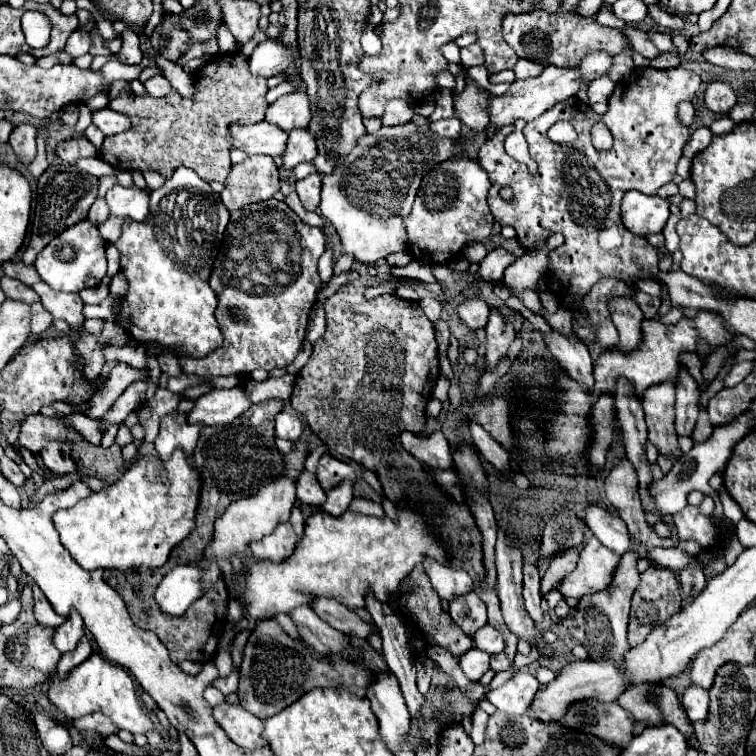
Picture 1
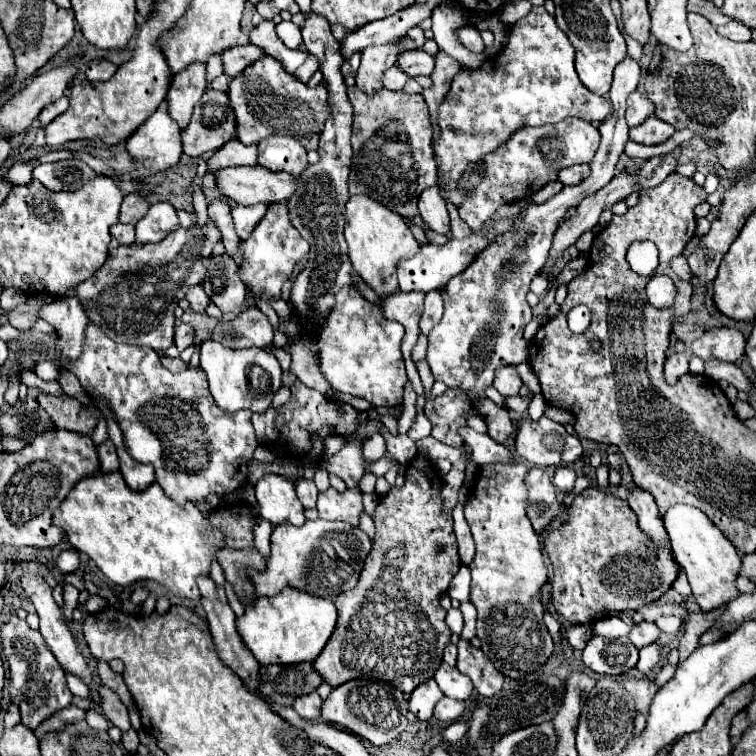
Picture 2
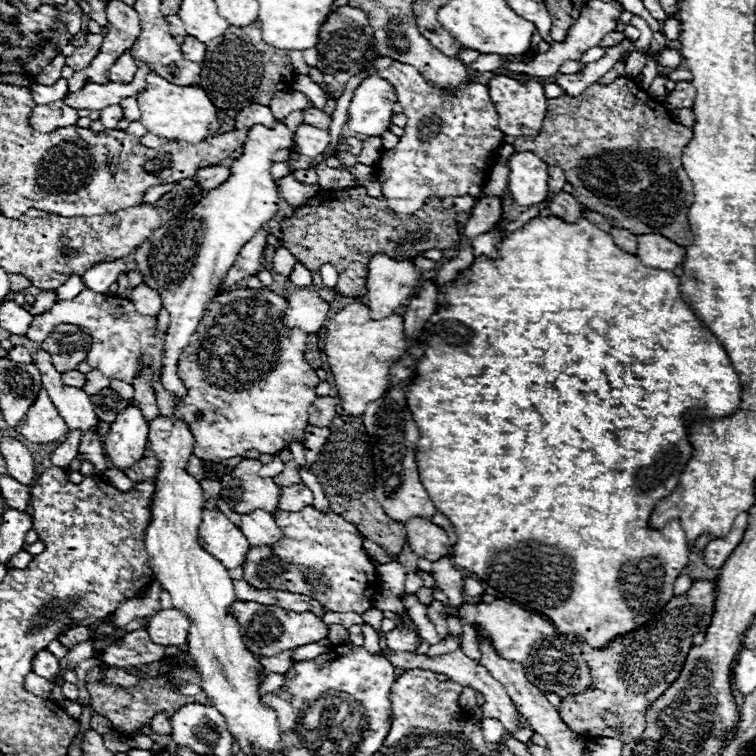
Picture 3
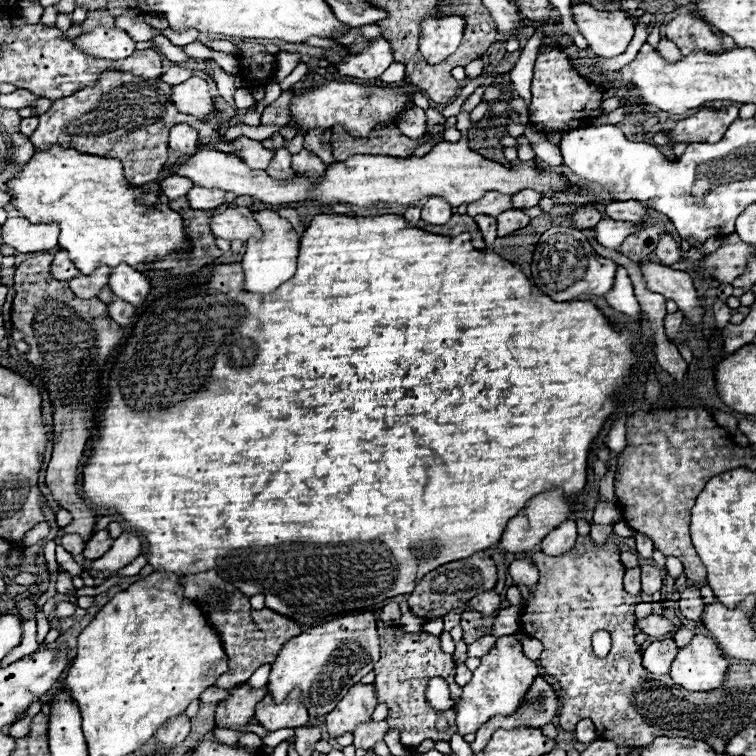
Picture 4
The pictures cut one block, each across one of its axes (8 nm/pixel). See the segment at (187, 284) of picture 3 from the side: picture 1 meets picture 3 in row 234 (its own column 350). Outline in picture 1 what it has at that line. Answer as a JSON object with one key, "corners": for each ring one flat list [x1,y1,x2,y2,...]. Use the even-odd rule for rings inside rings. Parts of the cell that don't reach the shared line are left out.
{"corners":[[406,122,404,126,382,126,378,132,358,138,352,154,348,154,346,160,336,166,336,172,322,176,322,202,318,206,320,214,334,224,342,240,344,252,352,254,362,264,374,264,380,258,402,252,408,242,402,218,412,212,412,202,424,174,436,164,452,158,460,148,464,148,464,138,436,138,436,134,430,132,430,126,416,126,414,122]]}

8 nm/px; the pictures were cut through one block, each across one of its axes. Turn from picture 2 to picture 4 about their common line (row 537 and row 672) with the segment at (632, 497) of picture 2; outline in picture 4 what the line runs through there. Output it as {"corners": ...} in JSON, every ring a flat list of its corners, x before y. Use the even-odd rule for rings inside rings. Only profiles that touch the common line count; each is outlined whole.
{"corners":[[664,638,664,640,656,640,652,642,644,652,642,652,642,664,648,672,660,676,660,674,668,674,668,668,674,660,678,652,678,646,674,644,672,638]]}

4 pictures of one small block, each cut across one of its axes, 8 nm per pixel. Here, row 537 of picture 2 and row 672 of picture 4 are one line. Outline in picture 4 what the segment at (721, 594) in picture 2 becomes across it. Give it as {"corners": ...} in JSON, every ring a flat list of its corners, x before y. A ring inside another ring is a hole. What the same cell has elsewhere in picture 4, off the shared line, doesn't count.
{"corners":[[696,634,688,646,680,648,674,662,670,664,672,680,690,690,712,690,720,688,722,678,726,674,728,660,720,648,702,634]]}

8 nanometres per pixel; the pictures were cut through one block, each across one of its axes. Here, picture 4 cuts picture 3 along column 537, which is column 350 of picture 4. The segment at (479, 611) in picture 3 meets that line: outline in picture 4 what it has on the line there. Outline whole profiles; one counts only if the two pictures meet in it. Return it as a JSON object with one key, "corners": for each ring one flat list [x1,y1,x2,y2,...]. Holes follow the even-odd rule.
{"corners":[[358,612,328,620,324,624,316,624,304,630,300,636,294,636,284,644,278,658,272,664,268,690,272,692,276,702,282,702,286,694,300,686,302,698,300,702,308,708,310,718,320,718,332,710,330,702,336,704,344,692,352,684,358,684,362,676,374,670,378,660,378,632,376,632,376,614,374,612]]}

